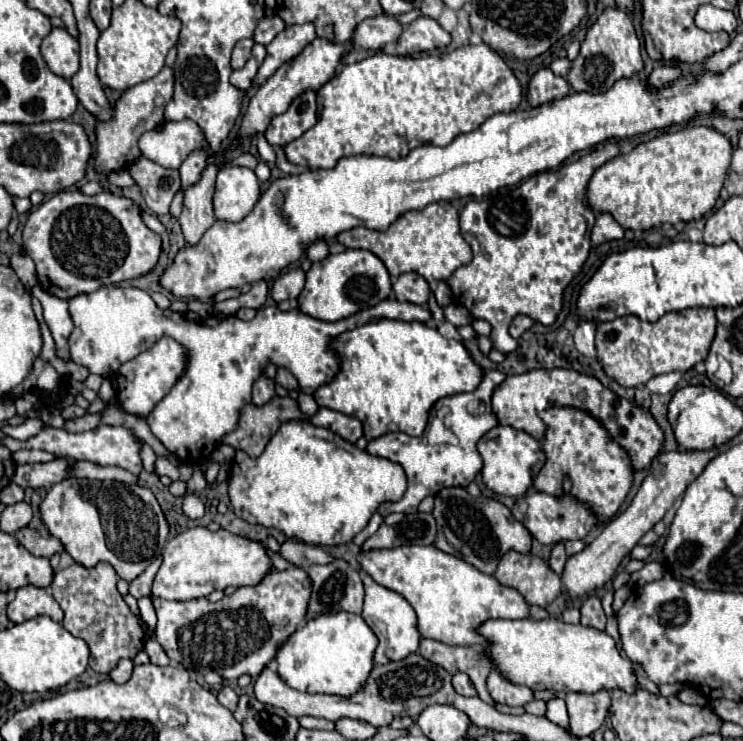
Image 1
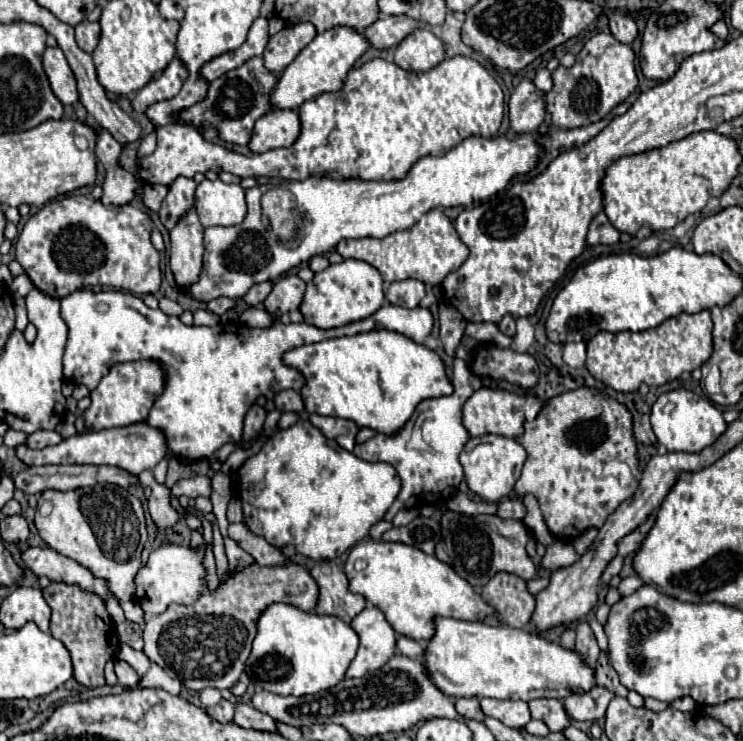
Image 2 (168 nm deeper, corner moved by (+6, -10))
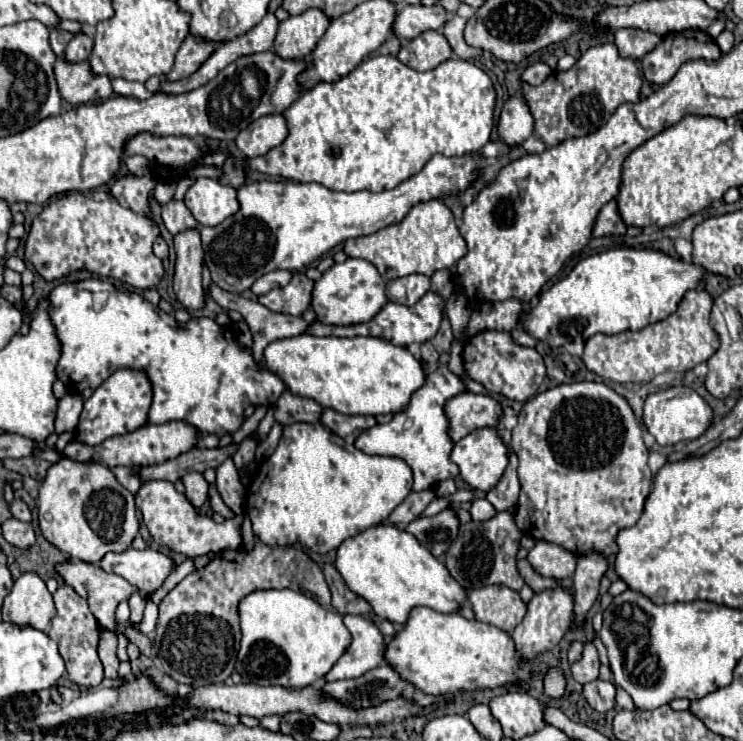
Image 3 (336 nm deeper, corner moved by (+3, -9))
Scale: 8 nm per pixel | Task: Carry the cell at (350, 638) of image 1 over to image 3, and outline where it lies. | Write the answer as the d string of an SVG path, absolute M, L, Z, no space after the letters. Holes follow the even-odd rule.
M292 589L256 591L240 601L242 643L236 659L236 671L244 683L280 685L302 689L316 679L324 679L352 643L342 615L320 607L312 597Z

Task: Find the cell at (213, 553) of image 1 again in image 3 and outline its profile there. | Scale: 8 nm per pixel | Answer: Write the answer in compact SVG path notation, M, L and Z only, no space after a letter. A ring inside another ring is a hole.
M128 549L124 553L108 553L98 565L132 583L146 599L162 587L166 577L176 569L172 557L154 549Z

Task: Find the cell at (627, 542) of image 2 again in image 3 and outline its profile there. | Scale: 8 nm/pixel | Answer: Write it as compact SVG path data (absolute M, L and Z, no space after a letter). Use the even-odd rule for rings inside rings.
M604 383L558 385L528 399L518 413L518 425L512 431L510 447L518 457L520 501L516 507L516 525L522 533L556 543L574 555L602 551L606 557L618 553L618 531L636 525L644 503L654 487L654 475L648 467L648 449L642 441L642 429L628 401Z

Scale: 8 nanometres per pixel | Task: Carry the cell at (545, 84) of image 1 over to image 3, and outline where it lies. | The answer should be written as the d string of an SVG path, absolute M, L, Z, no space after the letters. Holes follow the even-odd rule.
M512 95L500 113L500 139L508 145L520 145L534 133L534 117L524 95Z

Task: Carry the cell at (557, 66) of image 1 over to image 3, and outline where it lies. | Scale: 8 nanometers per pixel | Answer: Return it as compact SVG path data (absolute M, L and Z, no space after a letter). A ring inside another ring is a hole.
M536 63L536 65L530 65L522 73L522 81L530 83L530 85L542 85L550 73L552 73L552 69L546 63Z

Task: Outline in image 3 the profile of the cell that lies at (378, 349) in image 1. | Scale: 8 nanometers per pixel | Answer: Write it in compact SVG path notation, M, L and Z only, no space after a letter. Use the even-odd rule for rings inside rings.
M298 335L288 339L278 339L264 349L266 367L280 375L286 387L300 395L310 397L322 407L334 409L344 415L388 415L398 413L408 407L408 401L420 385L426 381L426 371L406 347L394 345L380 337L312 337L312 335Z

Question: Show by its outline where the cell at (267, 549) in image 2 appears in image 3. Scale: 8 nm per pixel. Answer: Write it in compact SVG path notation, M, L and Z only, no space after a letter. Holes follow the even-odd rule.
M168 481L144 483L136 495L136 505L142 511L142 519L152 539L164 547L170 547L172 551L184 553L188 557L200 557L208 555L210 551L218 555L226 549L240 549L242 545L242 515L234 515L224 523L214 523L210 517L198 517L186 495L178 493Z

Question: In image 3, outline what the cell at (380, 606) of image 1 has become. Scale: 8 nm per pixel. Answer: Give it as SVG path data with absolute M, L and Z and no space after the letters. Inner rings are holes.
M344 615L344 625L352 633L352 643L324 677L326 681L360 677L384 661L384 637L370 617Z

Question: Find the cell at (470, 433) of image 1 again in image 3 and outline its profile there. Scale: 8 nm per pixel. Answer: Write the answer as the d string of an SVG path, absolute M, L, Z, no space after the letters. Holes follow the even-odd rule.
M440 365L434 373L428 373L424 387L420 387L412 399L406 411L396 413L390 423L374 425L372 429L366 429L356 439L356 447L364 451L366 455L390 455L404 459L414 475L412 491L426 491L434 489L440 481L458 477L458 467L450 461L450 453L454 447L454 441L450 437L450 421L444 411L444 405L448 399L460 395L466 391L466 383L460 375L452 373L448 365Z

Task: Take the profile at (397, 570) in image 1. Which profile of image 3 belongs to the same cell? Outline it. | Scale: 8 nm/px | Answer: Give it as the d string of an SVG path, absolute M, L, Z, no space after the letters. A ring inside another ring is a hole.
M388 523L370 527L362 533L358 533L356 537L346 539L336 551L336 569L344 577L346 585L372 605L376 619L382 621L386 617L394 625L404 625L414 607L424 605L424 607L430 607L430 609L440 611L440 613L456 613L462 607L462 603L468 601L466 589L448 573L446 565L440 559L436 559L410 533L400 531L400 529L396 529L394 525L388 525Z

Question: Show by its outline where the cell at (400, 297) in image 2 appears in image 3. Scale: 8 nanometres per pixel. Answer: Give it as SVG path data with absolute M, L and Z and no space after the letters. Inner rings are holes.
M408 275L408 277L402 277L400 281L406 287L406 299L404 299L406 305L414 305L418 299L422 299L432 289L430 279L424 275Z

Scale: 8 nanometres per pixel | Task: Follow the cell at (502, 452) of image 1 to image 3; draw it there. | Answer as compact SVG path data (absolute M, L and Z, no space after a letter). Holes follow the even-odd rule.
M476 429L460 439L450 459L460 467L462 479L472 487L488 493L504 475L510 449L496 429Z

